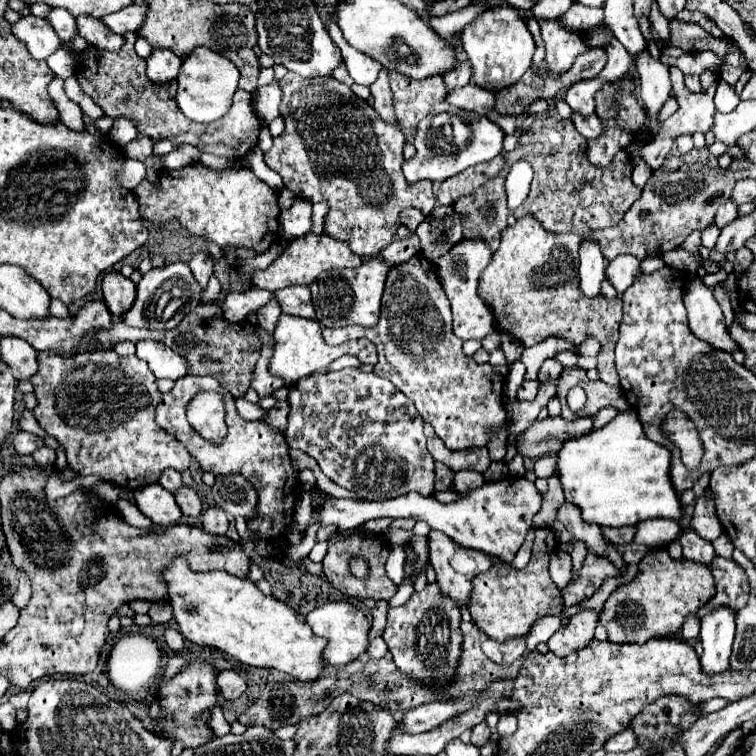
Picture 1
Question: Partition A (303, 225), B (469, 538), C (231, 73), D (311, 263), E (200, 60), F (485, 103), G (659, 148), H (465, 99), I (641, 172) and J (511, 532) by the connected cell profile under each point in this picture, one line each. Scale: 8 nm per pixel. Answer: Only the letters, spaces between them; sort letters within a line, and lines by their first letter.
A
B J
C E
D
F H
G
I

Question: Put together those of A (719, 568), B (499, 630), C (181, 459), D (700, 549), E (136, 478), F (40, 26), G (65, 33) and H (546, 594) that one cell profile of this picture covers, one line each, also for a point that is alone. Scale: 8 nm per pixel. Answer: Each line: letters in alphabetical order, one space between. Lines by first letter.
A
B H
C E
D
F
G

